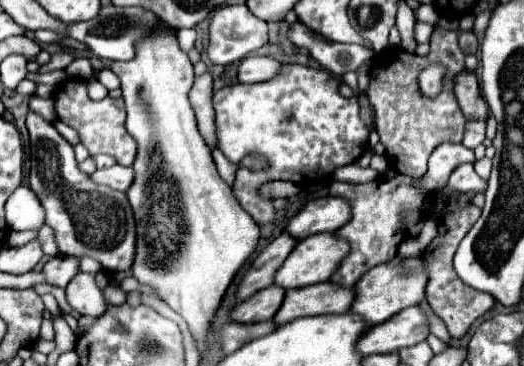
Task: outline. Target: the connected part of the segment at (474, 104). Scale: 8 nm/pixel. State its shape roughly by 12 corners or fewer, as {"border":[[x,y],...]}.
{"border":[[455,76],[455,98],[465,118],[487,118],[477,76]]}

